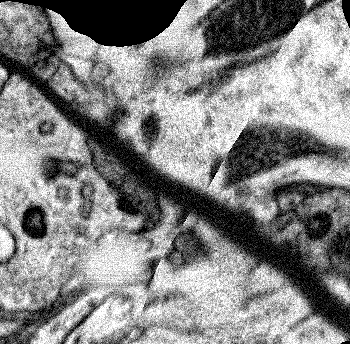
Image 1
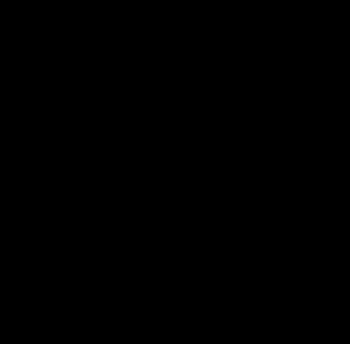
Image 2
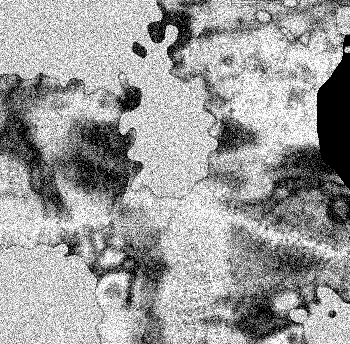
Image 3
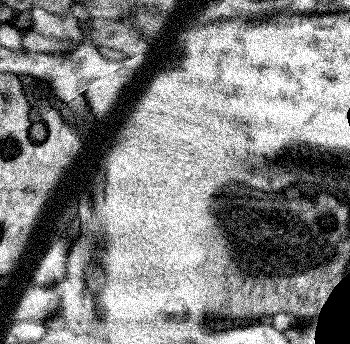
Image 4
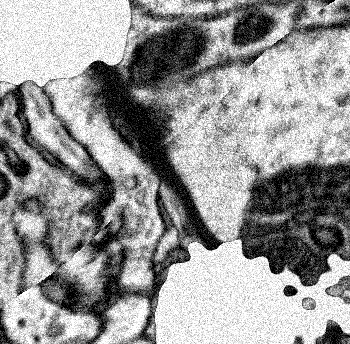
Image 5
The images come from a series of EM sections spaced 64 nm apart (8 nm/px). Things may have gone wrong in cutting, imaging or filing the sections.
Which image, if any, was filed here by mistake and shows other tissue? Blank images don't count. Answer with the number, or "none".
none

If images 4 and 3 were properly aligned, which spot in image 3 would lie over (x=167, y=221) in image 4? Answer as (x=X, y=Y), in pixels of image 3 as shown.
(x=211, y=252)

